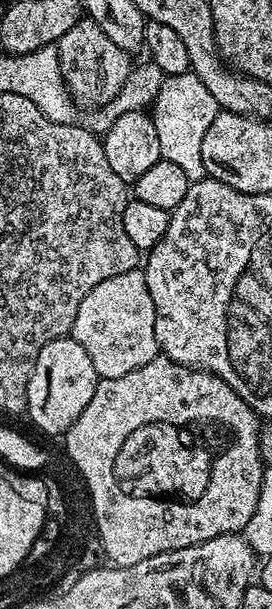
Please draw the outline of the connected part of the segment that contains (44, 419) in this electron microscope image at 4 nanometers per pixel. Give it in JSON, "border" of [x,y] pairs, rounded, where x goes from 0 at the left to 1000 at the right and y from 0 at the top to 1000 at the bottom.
{"border":[[[261,553],[191,557],[143,573],[143,593],[129,593],[129,606],[114,606],[92,660],[99,683],[158,713],[235,716],[290,678],[320,672],[335,652],[349,652],[360,627],[349,599],[335,599],[335,586],[320,586],[305,567]]]}

